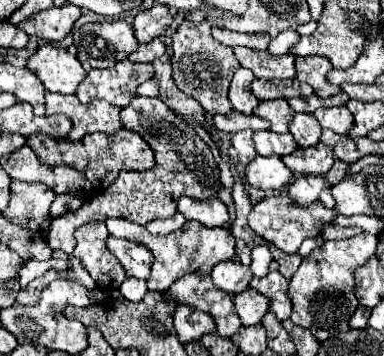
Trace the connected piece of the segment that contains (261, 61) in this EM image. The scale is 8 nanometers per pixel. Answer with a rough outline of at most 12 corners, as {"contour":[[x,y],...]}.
{"contour":[[235,47],[241,67],[259,79],[295,77],[293,55]]}

